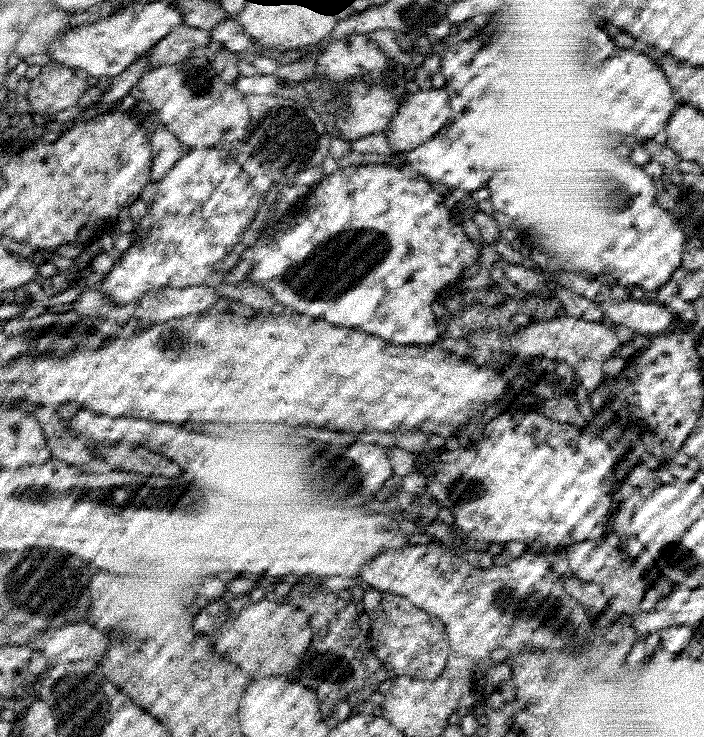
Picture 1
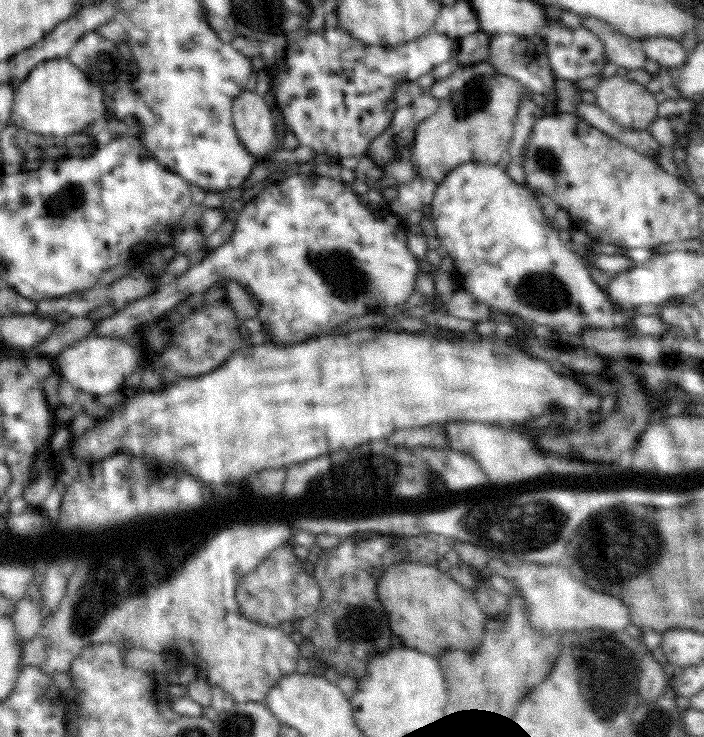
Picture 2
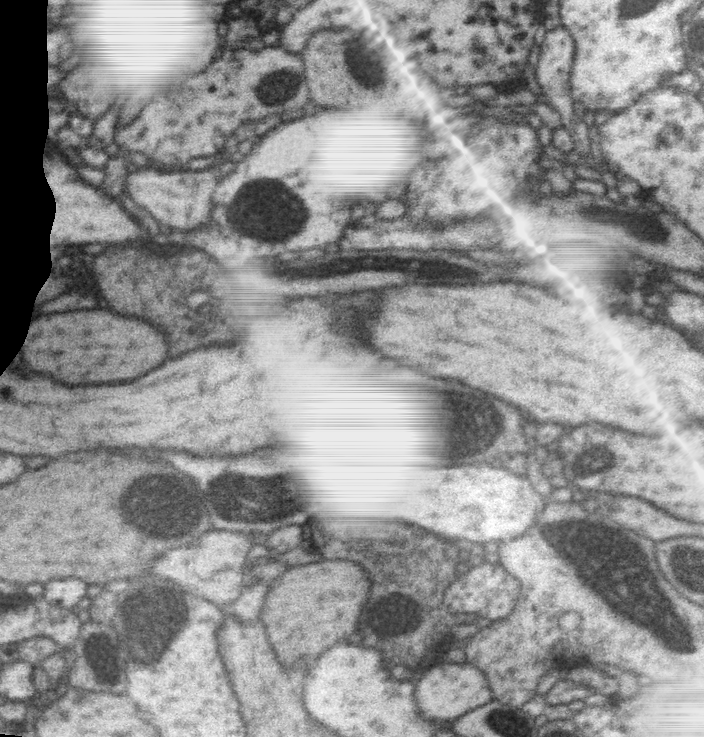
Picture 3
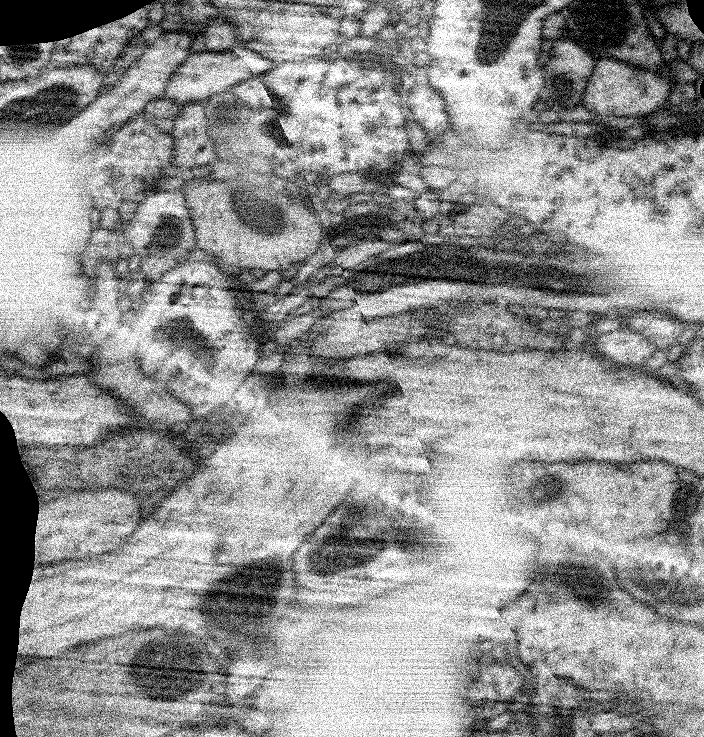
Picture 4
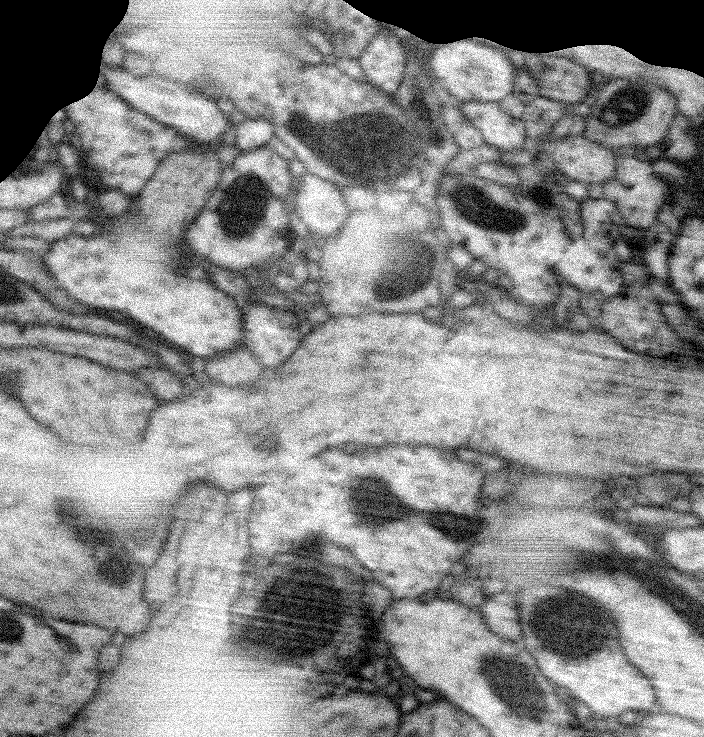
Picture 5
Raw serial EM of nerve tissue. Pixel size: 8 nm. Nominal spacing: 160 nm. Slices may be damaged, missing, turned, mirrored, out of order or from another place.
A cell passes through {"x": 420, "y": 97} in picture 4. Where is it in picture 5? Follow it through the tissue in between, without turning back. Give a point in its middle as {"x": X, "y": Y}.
{"x": 640, "y": 193}

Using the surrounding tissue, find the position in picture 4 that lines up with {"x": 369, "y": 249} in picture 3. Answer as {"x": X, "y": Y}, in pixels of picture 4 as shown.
{"x": 279, "y": 371}

